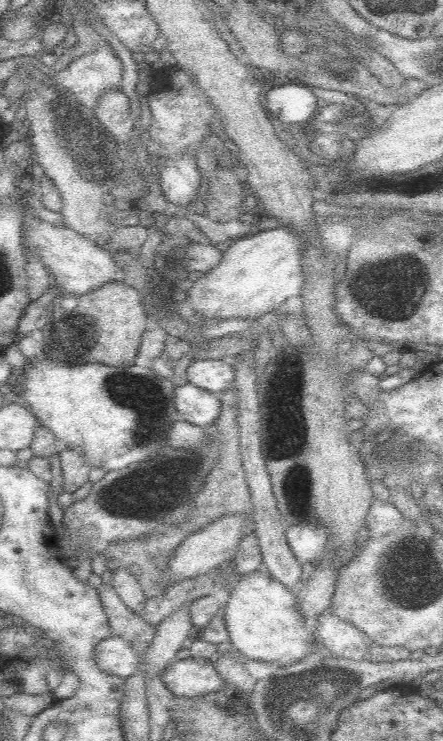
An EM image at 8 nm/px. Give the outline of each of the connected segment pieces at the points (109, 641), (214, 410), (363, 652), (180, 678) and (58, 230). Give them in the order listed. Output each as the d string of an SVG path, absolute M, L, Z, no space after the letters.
M108 636L94 648L96 664L112 676L130 678L138 672L140 652L120 636Z
M188 382L176 386L174 406L184 422L200 428L216 424L222 408L218 394L210 394L204 388L198 388Z
M324 612L318 616L318 634L324 640L326 650L336 658L346 658L352 662L370 662L372 640L348 622Z
M186 658L170 664L160 676L172 696L194 700L210 694L220 694L224 680L216 672L214 658Z
M28 216L24 228L26 248L30 248L42 260L42 264L54 278L54 286L60 286L66 292L66 296L84 296L88 292L94 292L96 288L102 288L108 282L122 278L118 274L118 266L112 254L98 246L94 240L90 240L90 236L82 236L66 226L42 222L36 216Z

